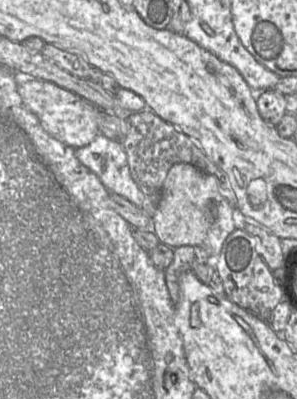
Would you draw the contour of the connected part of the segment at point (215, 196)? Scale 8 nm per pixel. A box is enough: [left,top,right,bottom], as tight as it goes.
[152,164,237,259]

